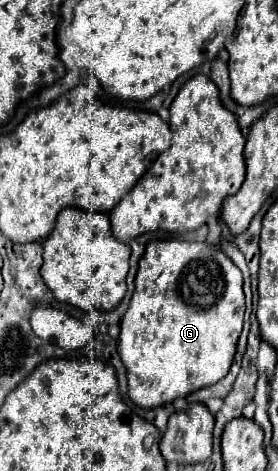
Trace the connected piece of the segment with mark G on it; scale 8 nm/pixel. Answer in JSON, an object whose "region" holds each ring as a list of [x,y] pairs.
{"region":[[[162,239],[150,241],[140,259],[136,289],[120,323],[117,351],[128,371],[128,397],[144,409],[154,409],[214,385],[230,371],[244,319],[240,269],[212,243]]]}

